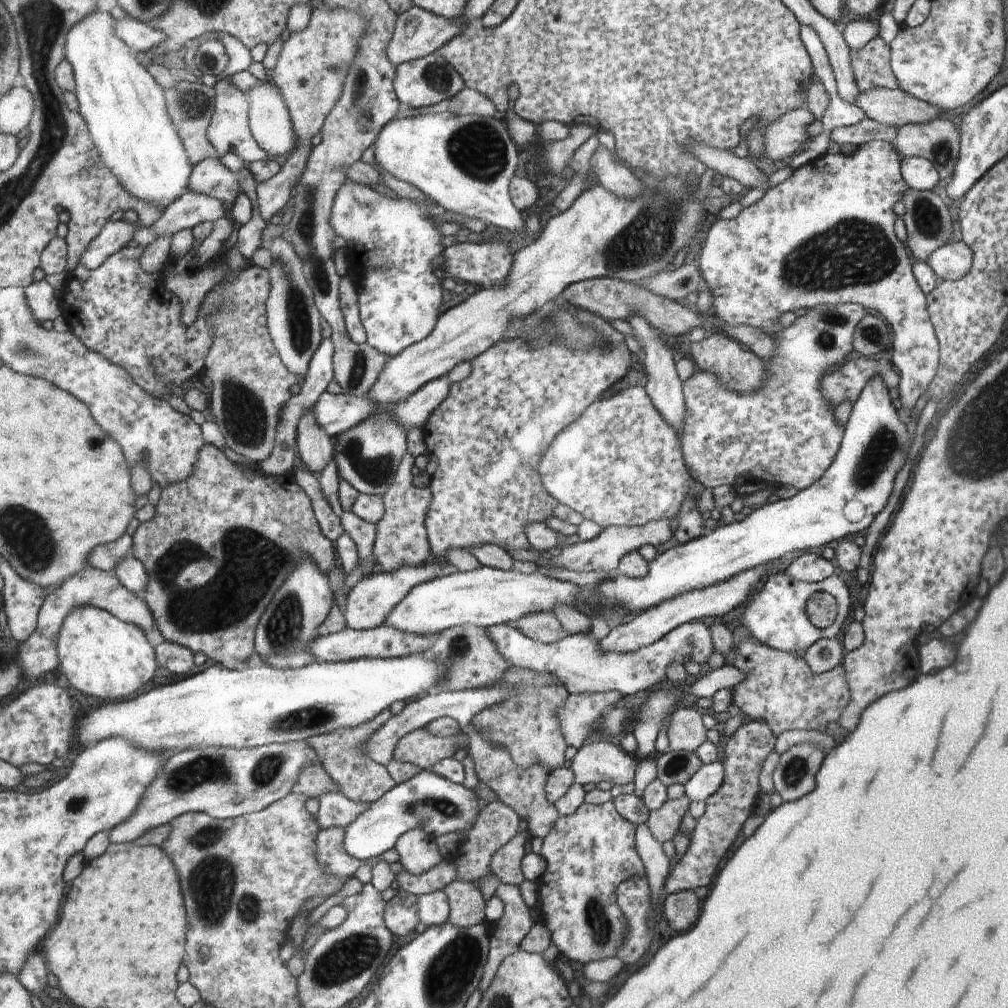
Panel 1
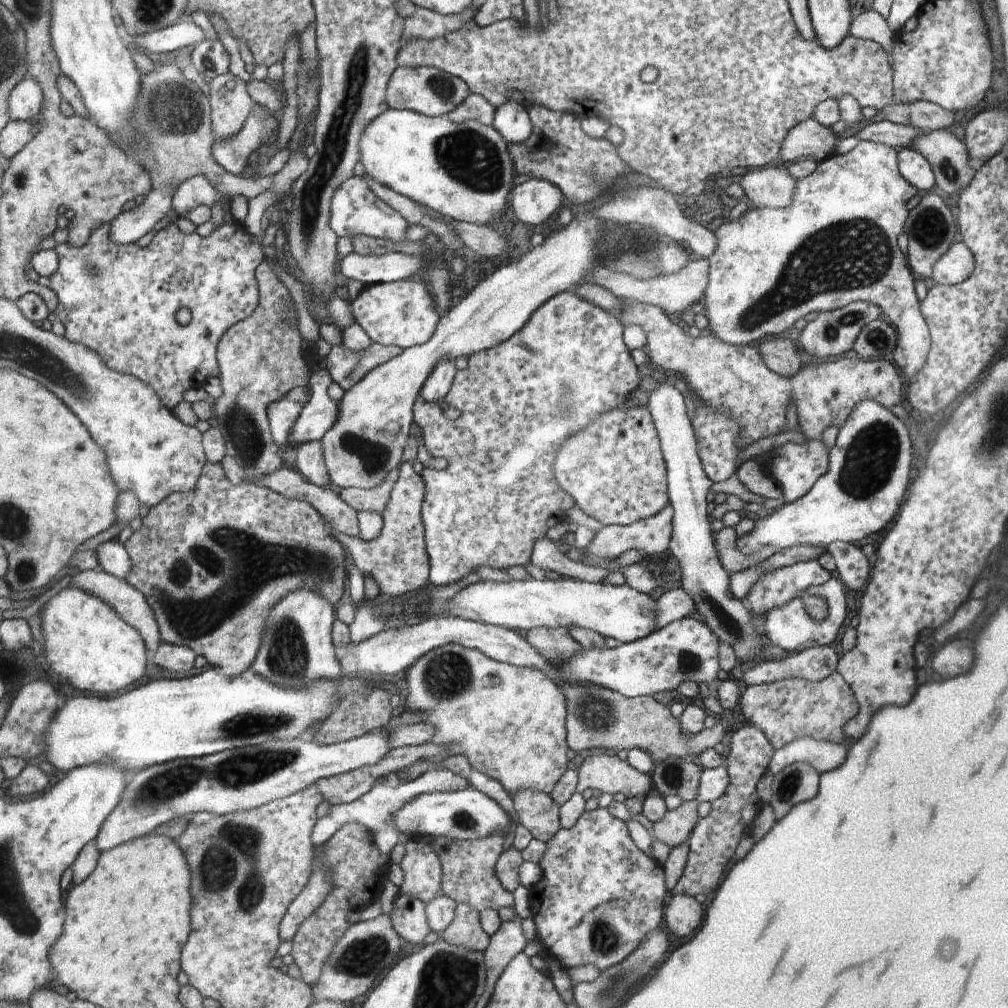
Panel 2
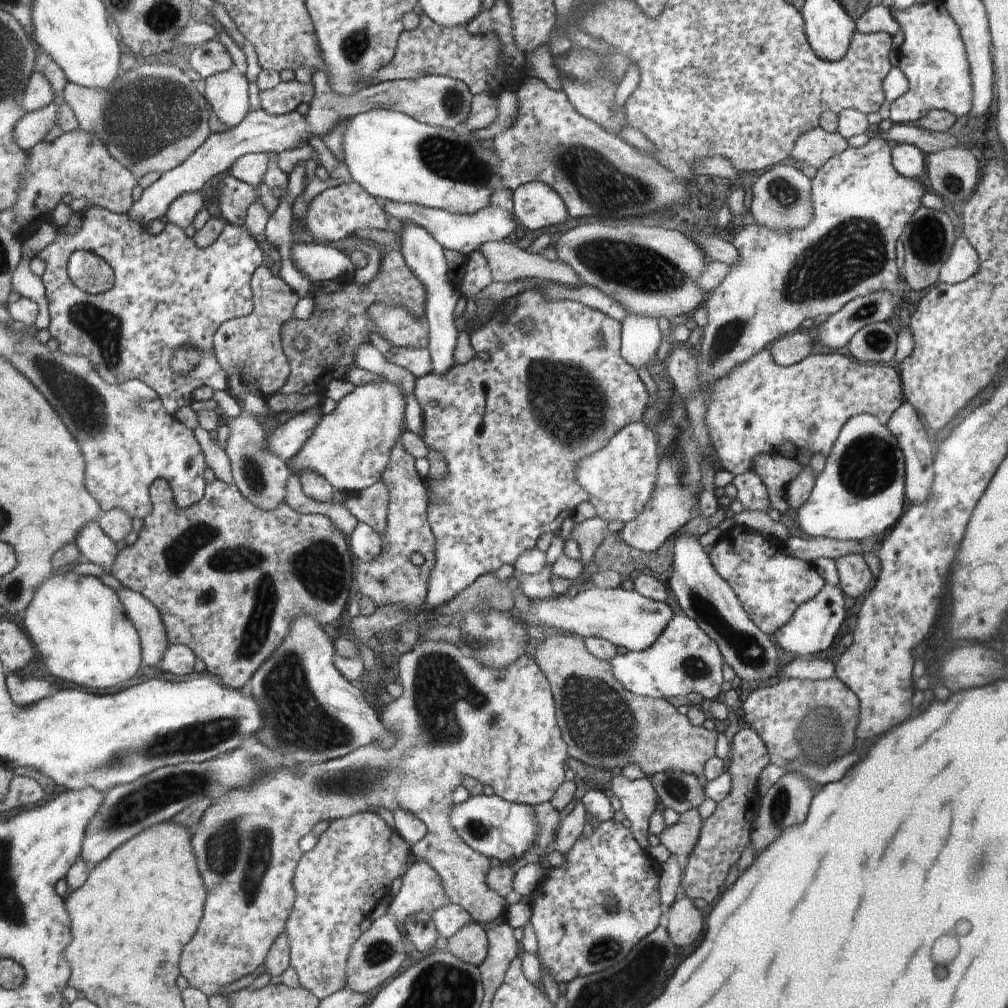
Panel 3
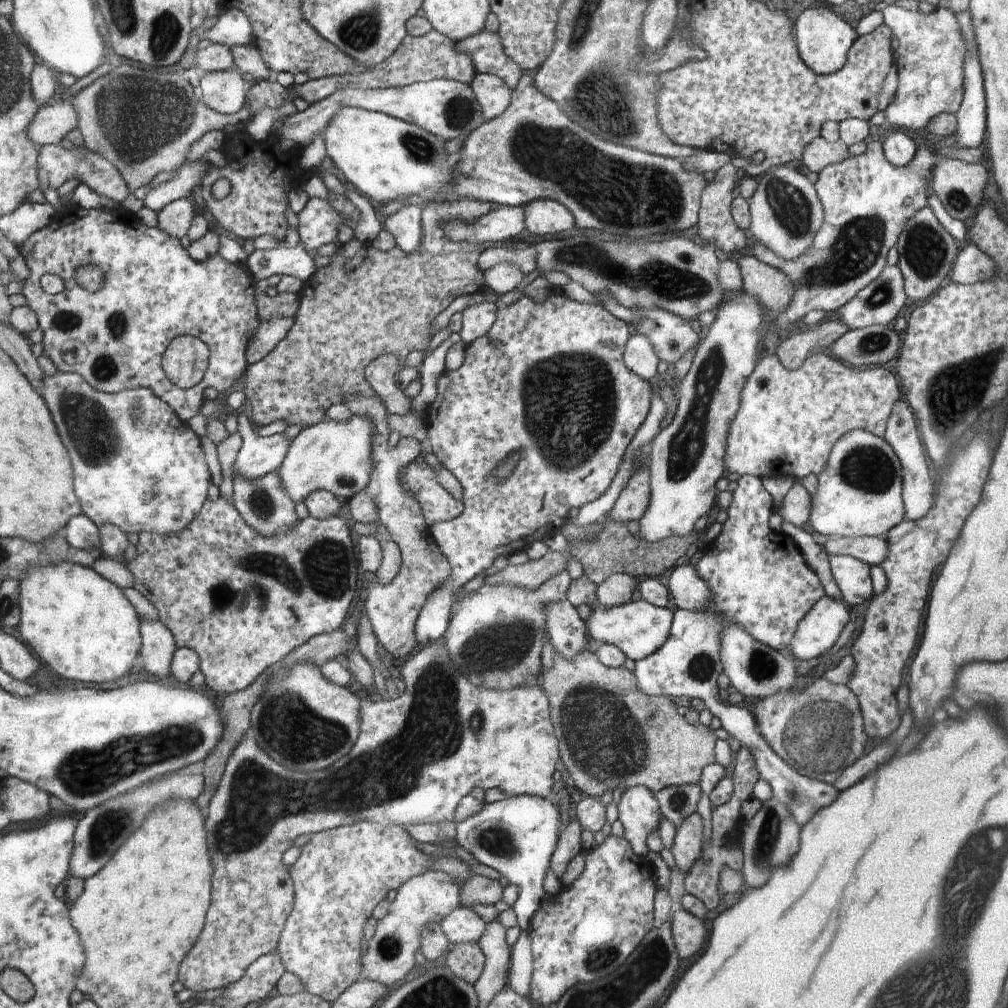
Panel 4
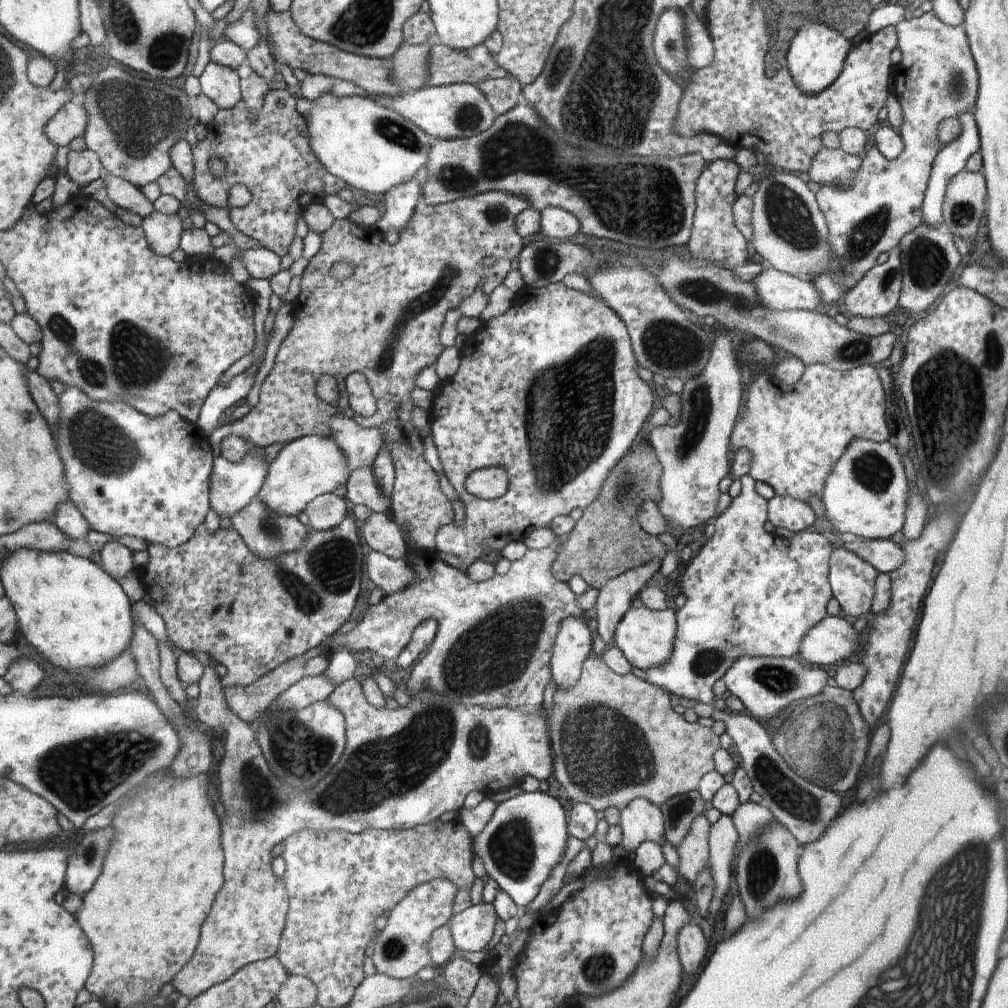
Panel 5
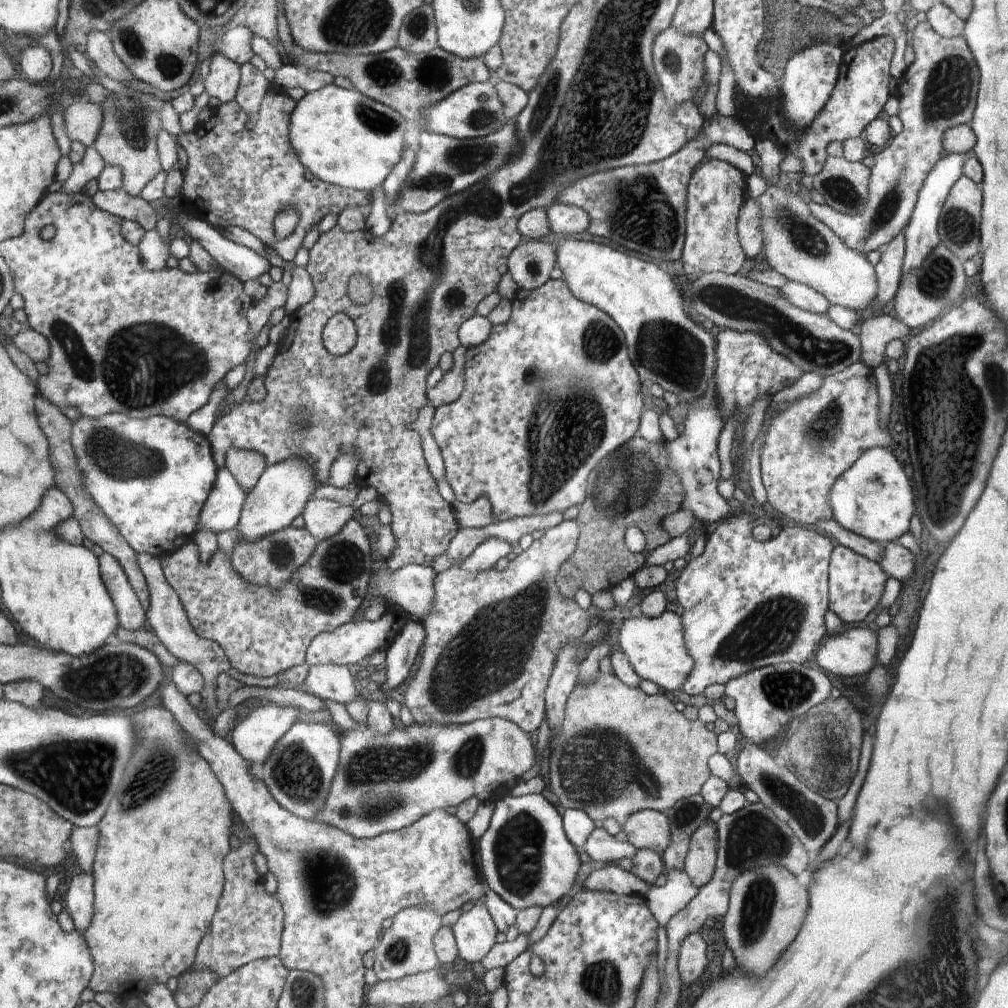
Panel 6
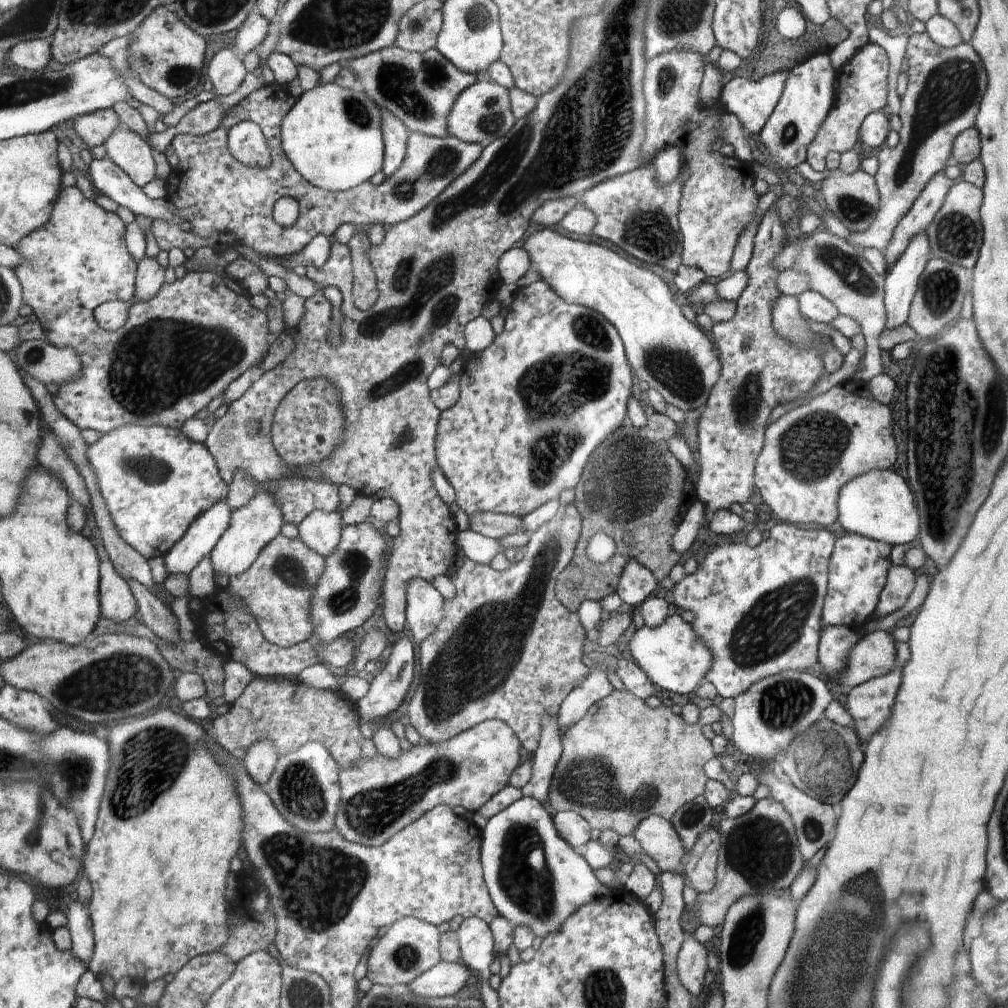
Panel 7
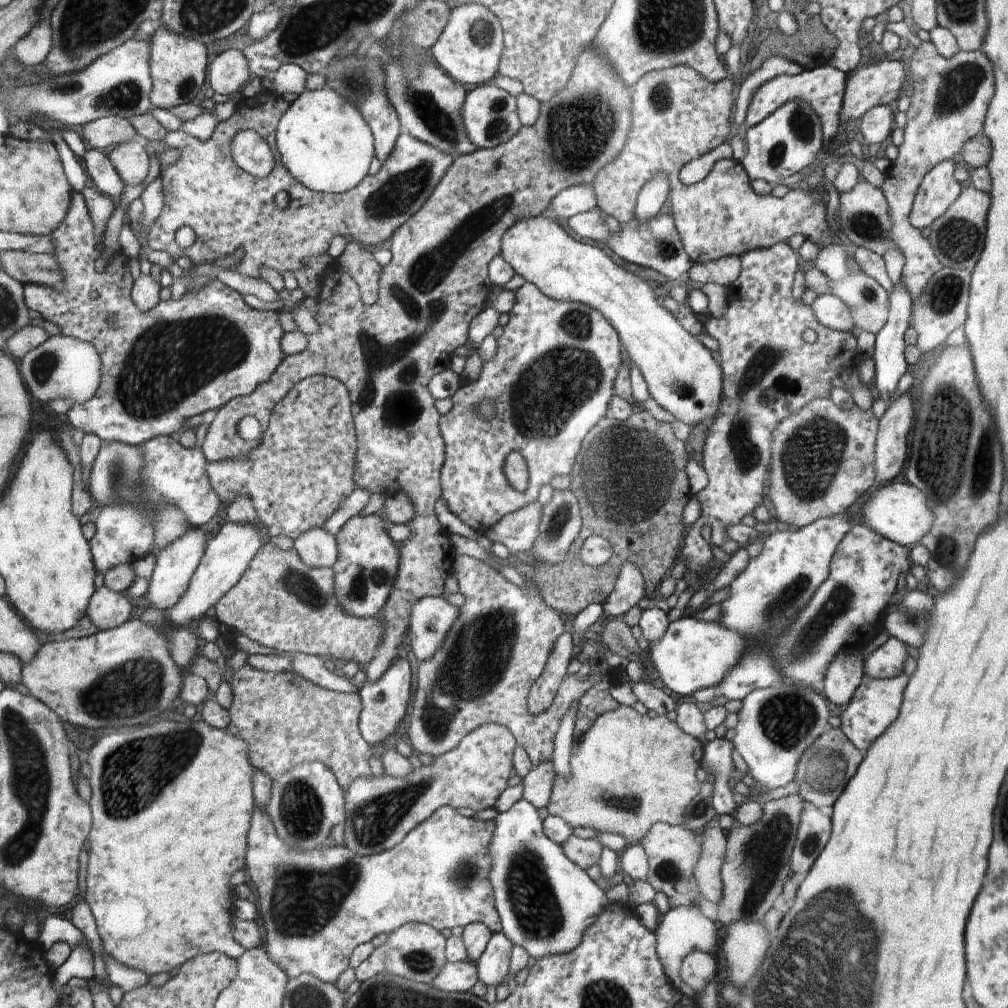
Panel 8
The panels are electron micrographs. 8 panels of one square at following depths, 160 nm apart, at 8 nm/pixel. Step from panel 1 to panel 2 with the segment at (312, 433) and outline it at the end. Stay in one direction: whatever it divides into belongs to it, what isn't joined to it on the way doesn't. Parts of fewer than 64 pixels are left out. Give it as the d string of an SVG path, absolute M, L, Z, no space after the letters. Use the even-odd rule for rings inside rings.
M320 441L304 443L298 446L296 468L310 484L319 487L331 482L328 467L325 465L324 451Z

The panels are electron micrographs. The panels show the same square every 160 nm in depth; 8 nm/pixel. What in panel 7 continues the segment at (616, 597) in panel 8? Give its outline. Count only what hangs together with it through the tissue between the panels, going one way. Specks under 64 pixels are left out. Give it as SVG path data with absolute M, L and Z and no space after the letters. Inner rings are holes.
M630 560L624 566L616 592L624 604L636 606L655 594L660 587L658 578L652 574L652 570L648 570L636 560Z

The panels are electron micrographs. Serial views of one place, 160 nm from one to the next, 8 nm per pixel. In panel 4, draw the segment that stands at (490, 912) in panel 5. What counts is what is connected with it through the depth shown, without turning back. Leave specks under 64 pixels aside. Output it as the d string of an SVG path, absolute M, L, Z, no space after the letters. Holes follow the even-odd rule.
M460 905L441 924L450 942L477 943L487 927L487 922L468 906Z

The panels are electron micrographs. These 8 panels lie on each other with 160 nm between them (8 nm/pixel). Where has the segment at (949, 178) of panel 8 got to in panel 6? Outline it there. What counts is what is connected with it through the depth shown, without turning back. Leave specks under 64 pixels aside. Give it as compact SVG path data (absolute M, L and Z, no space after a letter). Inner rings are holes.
M898 233L894 242L890 241L882 249L881 258L876 266L879 282L877 300L873 305L875 313L880 313L890 300L896 300L899 286L902 284L902 265L905 258L905 234Z

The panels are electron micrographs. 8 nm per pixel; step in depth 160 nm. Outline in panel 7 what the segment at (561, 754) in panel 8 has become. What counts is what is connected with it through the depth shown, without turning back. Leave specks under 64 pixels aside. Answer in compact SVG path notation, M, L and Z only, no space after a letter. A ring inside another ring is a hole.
M592 655L589 656L586 662L590 662L590 674L586 676L586 681L580 686L570 690L570 695L562 702L558 708L558 721L560 722L560 734L564 735L568 726L575 724L578 720L582 720L588 712L588 708L606 698L613 687L608 681L606 671L602 670L598 662L592 660Z

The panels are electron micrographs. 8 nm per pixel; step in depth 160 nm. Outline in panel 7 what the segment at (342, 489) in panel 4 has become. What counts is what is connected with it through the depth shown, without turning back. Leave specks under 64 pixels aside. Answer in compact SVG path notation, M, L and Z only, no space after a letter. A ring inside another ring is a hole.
M258 486L257 493L242 508L232 512L229 528L221 536L213 552L209 554L215 580L220 576L238 577L246 569L250 569L265 546L280 534L281 526L285 523L284 518L270 490L266 488L267 486Z

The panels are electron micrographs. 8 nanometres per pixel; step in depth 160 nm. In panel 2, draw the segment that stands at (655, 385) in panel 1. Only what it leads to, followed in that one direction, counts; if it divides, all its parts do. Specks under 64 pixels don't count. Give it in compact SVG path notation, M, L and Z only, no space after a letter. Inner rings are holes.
M658 383L659 385L655 390L649 394L647 409L653 415L653 422L656 424L657 433L661 439L661 451L665 457L665 465L668 467L668 491L669 491L669 504L673 506L675 512L673 518L673 536L669 542L668 554L672 554L679 562L679 570L681 572L681 587L689 594L695 606L693 615L702 621L713 634L717 640L728 642L734 652L736 652L737 659L743 662L743 668L746 668L746 662L752 660L757 655L762 655L765 642L760 642L760 638L756 638L756 630L752 624L752 616L748 606L743 603L742 599L735 597L731 591L731 584L728 584L727 572L722 570L720 562L716 560L716 550L714 550L714 540L710 534L711 522L704 516L704 510L708 506L706 496L710 492L712 482L709 475L704 474L705 468L700 464L698 454L696 454L696 438L690 426L690 419L686 413L686 400L678 389L674 386Z

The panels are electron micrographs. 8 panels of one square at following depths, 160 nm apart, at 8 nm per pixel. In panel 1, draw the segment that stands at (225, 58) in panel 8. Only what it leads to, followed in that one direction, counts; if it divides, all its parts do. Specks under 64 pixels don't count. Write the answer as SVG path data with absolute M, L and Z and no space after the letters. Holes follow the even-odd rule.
M230 77L219 79L214 90L217 91L216 109L207 130L207 138L213 144L214 150L217 150L218 157L222 158L231 153L250 163L268 160L269 155L260 149L249 126L249 100L246 93L234 86Z

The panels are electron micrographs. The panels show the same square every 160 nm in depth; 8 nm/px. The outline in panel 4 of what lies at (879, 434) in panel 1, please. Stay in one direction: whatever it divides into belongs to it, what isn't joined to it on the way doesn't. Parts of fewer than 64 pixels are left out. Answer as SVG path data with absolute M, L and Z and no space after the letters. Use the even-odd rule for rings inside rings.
M856 429L833 446L828 466L817 476L809 523L815 532L885 537L902 520L902 466L885 438Z

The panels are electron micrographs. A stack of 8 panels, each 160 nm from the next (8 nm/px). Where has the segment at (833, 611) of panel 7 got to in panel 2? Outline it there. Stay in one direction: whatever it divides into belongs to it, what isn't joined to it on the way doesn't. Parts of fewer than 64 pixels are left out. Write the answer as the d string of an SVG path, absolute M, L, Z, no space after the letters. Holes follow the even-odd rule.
M834 541L826 546L826 552L833 558L836 572L850 590L860 590L870 576L870 562L864 551L846 541Z

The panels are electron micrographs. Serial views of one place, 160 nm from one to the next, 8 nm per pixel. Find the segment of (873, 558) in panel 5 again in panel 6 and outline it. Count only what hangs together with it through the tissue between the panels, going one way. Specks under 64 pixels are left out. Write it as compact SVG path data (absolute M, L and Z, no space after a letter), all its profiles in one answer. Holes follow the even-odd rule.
M884 544L883 556L876 560L882 569L889 572L890 577L901 584L906 583L915 572L915 556L909 549L898 544Z

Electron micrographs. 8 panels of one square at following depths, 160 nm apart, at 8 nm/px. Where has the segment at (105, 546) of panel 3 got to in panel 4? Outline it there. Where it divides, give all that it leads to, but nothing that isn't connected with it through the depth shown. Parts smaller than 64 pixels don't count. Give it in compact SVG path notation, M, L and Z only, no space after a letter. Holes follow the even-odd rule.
M86 514L71 518L63 532L76 549L92 552L102 546L101 528Z

